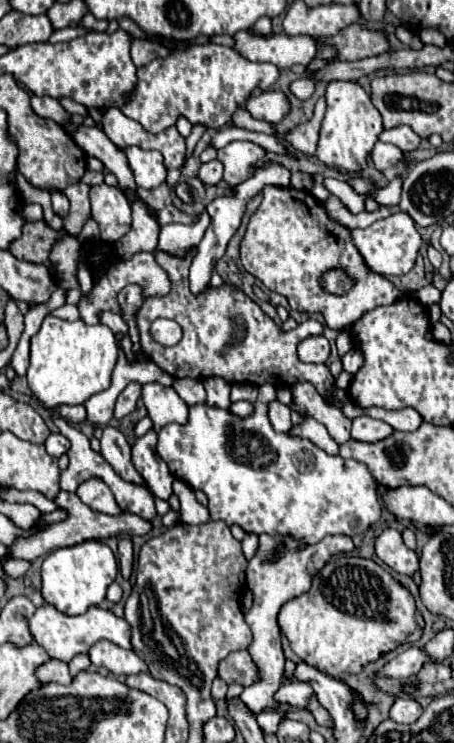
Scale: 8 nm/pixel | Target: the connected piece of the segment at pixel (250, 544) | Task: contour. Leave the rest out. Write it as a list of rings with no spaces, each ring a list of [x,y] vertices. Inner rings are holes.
[[[245,533],[245,539],[243,539],[245,557],[251,559],[255,555],[255,549],[257,549],[257,535],[255,533]]]

